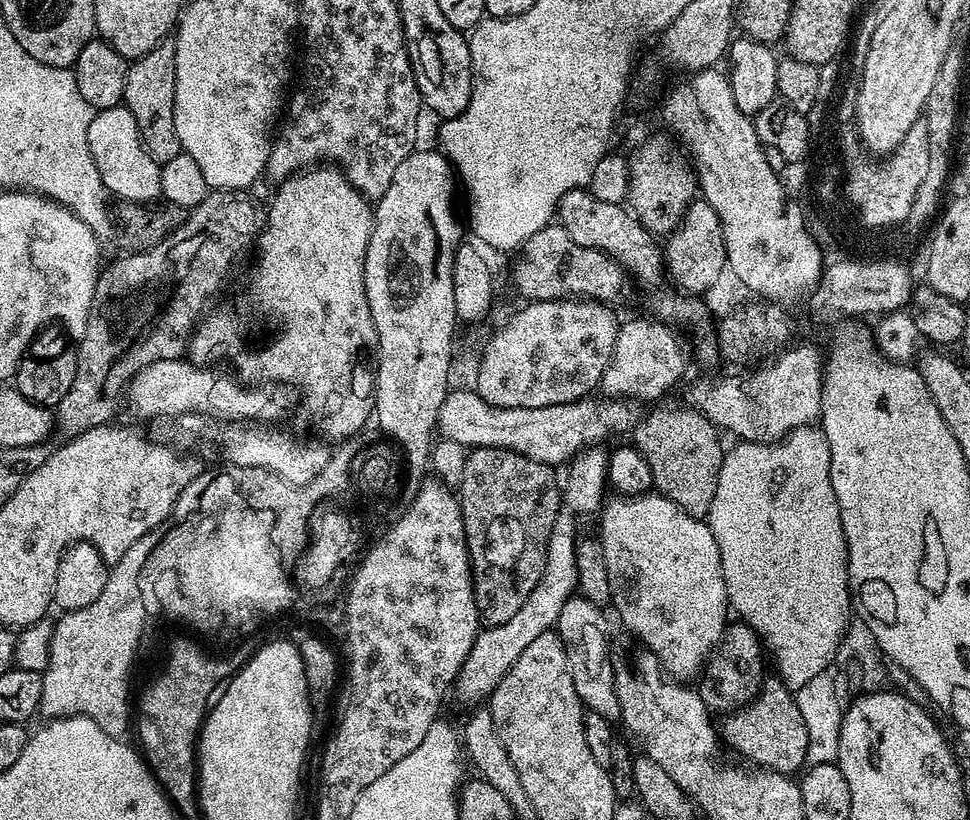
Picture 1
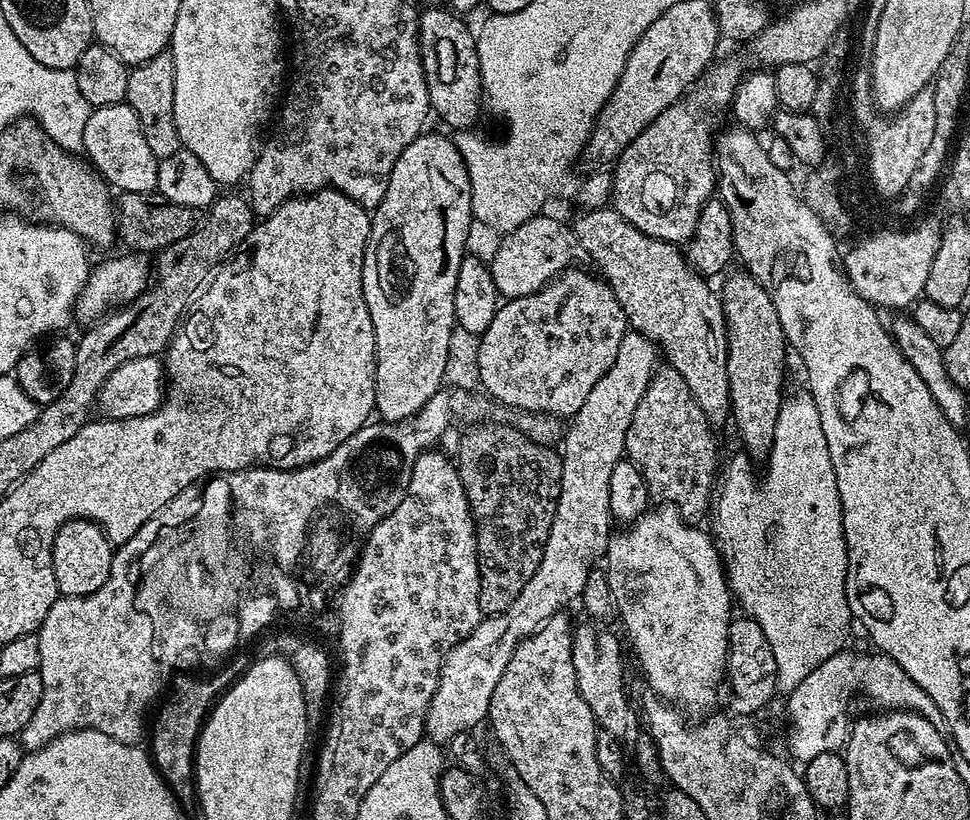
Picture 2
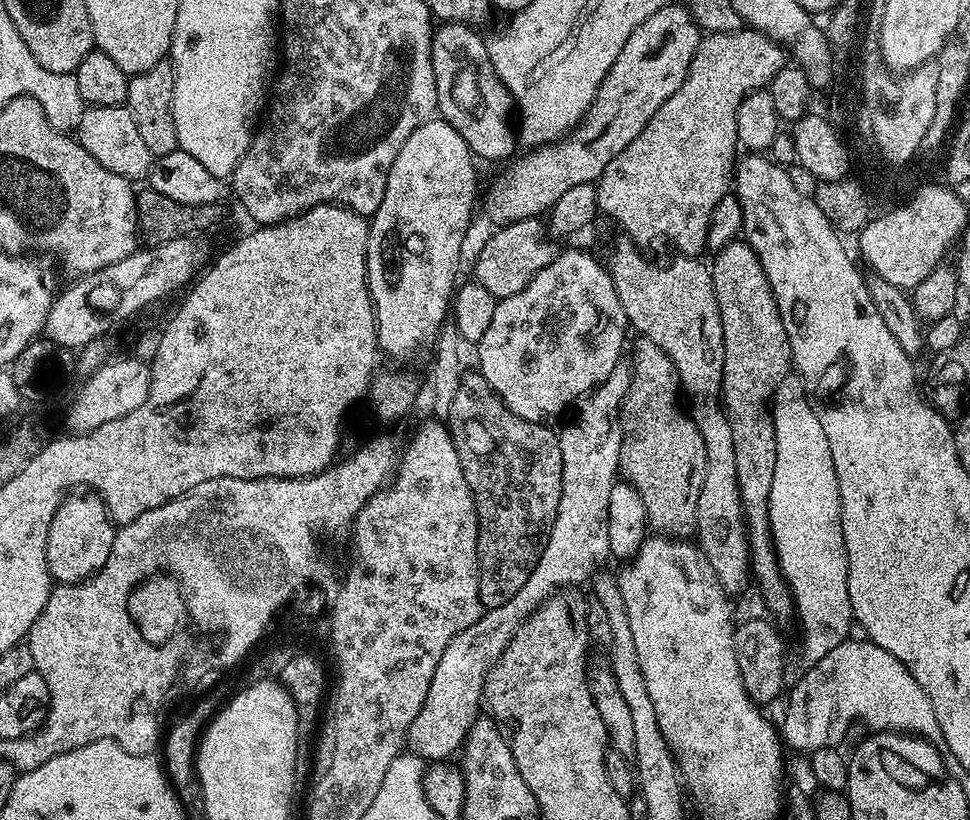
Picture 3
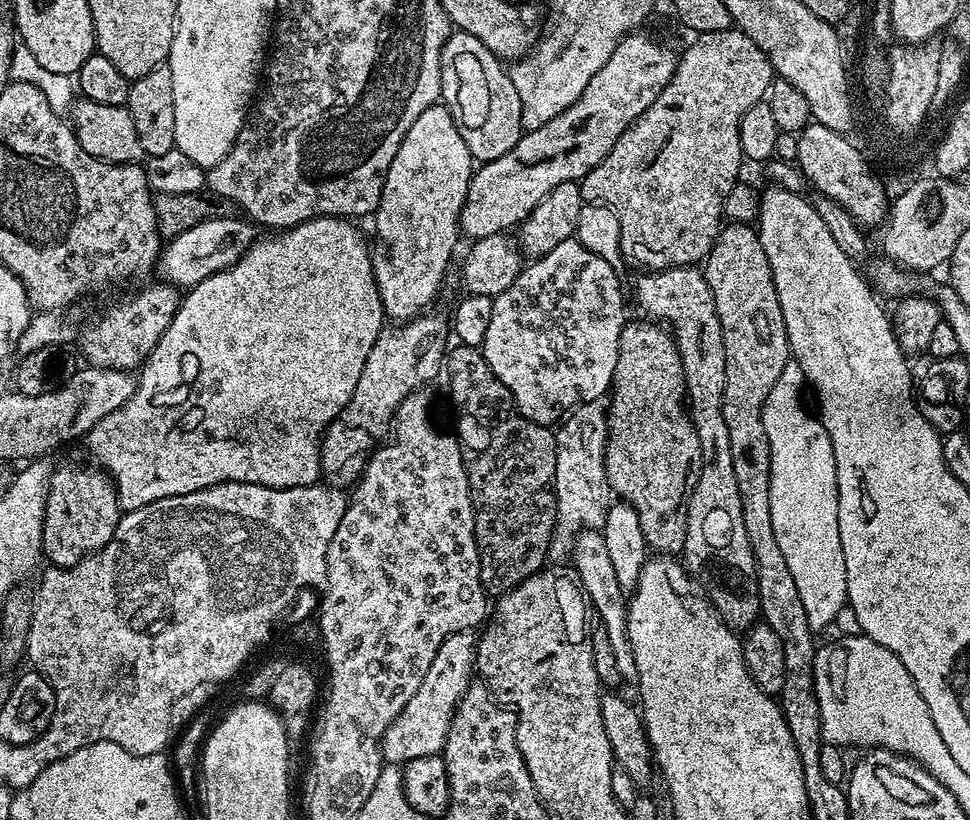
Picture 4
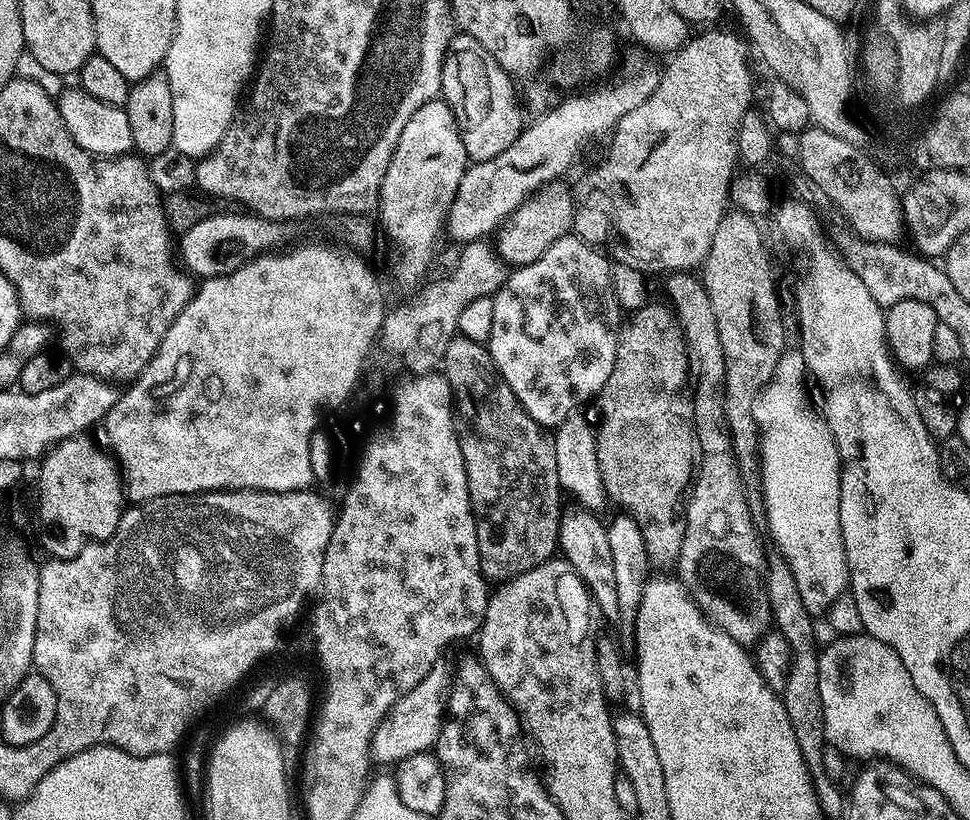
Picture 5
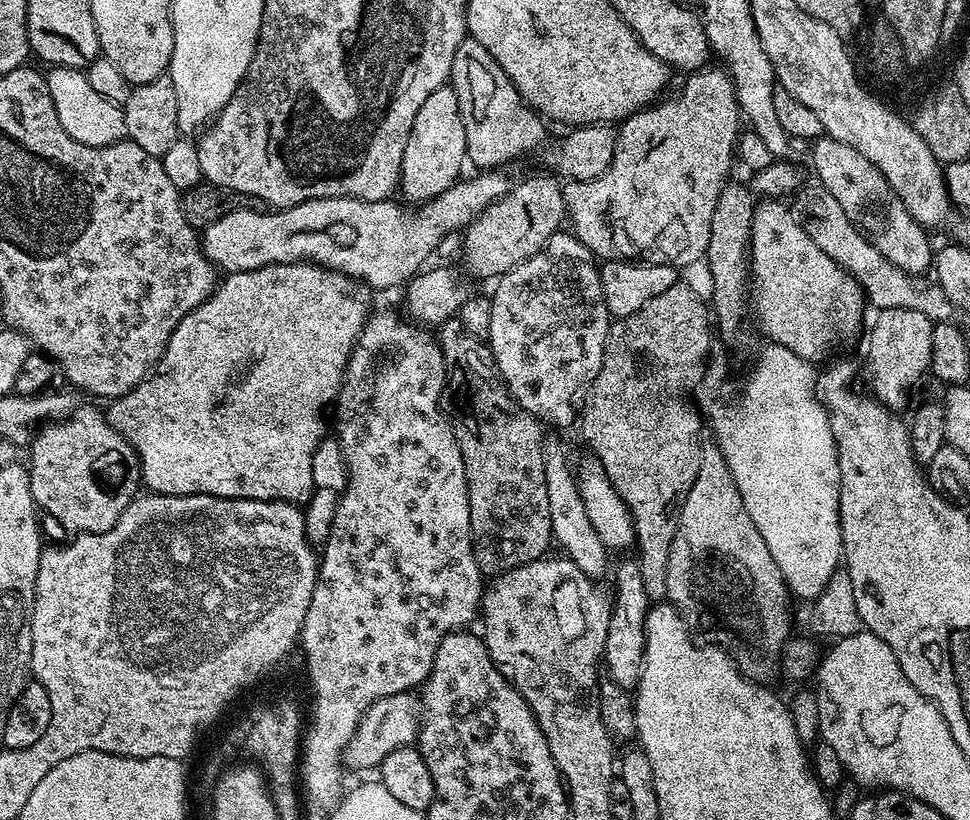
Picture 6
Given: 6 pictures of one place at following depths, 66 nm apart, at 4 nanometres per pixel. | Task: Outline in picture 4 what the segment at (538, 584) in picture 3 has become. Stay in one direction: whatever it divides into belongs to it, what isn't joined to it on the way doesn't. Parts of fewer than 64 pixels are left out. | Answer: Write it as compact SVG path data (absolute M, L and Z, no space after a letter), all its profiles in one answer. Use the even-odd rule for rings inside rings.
M565 419L555 429L556 518L558 521L558 531L553 535L550 549L550 556L553 561L555 559L560 560L563 556L565 558L571 553L574 533L581 526L588 530L603 529L608 506L614 500L614 493L608 486L606 462L604 461L606 446L608 445L607 423L603 419L572 419ZM472 630L455 632L446 638L446 642L442 642L434 654L434 662L430 662L430 670L426 670L422 686L418 686L414 698L406 702L398 718L394 718L380 740L380 751L389 765L403 766L414 758L439 756L443 753L448 733L452 731L452 721L457 719L461 707L460 699L465 699L468 685L474 680L477 645L477 633Z

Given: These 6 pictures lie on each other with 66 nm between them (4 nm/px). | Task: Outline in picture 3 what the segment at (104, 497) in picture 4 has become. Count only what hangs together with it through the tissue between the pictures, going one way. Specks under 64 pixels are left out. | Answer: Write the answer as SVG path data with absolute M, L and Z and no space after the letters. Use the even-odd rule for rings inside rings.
M68 494L61 499L46 538L48 572L56 584L79 584L94 575L110 558L117 525L95 494ZM84 495L84 496L80 496Z

